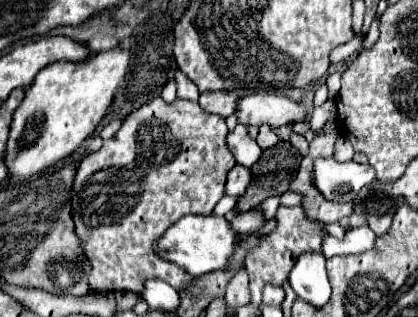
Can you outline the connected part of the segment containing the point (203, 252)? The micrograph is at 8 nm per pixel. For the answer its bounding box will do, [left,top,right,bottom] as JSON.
[155,215,237,277]

